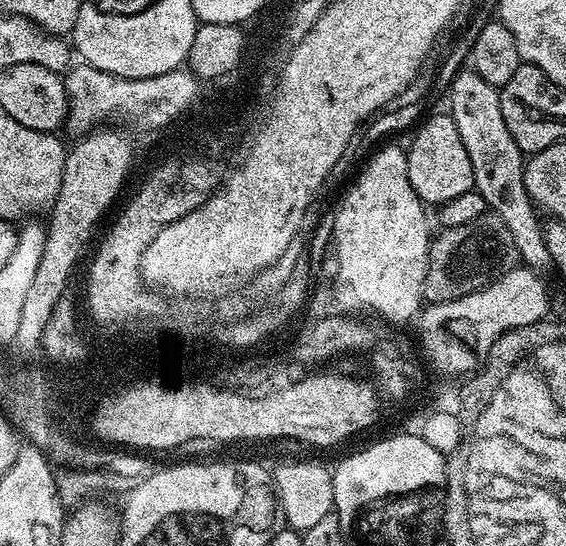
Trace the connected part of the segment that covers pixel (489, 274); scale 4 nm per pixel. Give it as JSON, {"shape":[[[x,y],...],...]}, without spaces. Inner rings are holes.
{"shape":[[[486,212],[479,216],[479,220],[471,220],[471,224],[459,224],[459,228],[442,229],[440,233],[429,244],[425,298],[430,303],[459,300],[484,286],[490,286],[496,278],[518,265],[511,232],[495,213]]]}

